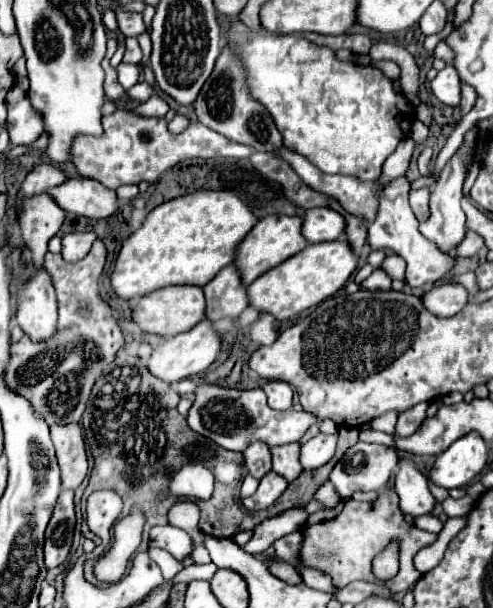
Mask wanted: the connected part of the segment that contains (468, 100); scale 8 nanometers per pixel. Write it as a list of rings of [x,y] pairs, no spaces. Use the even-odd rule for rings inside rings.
[[[461,81],[461,111],[463,111],[463,115],[475,105],[475,101],[477,101],[477,95],[475,95],[475,89],[471,87],[471,85],[467,85],[465,81]]]

